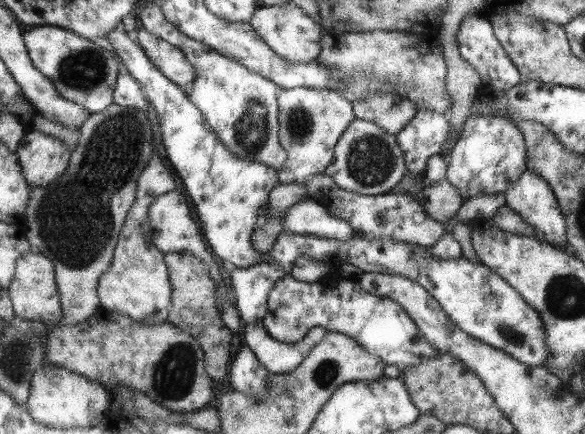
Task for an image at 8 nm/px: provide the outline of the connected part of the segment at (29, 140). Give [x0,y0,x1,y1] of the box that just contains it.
[16,131,72,188]

